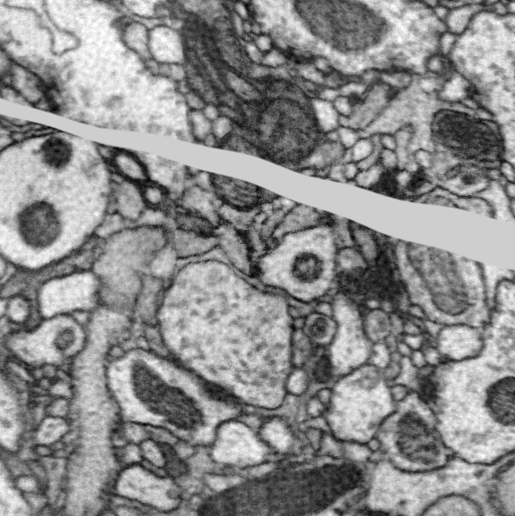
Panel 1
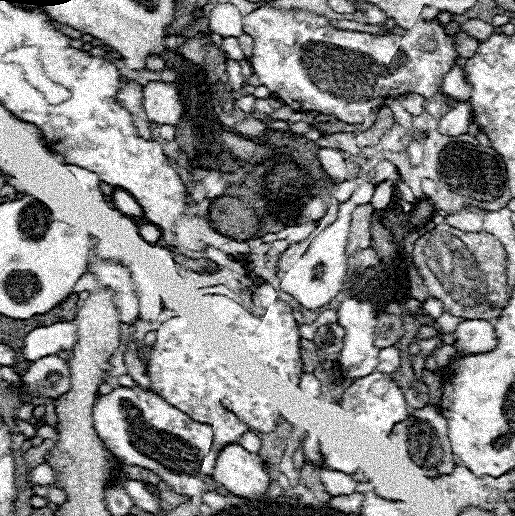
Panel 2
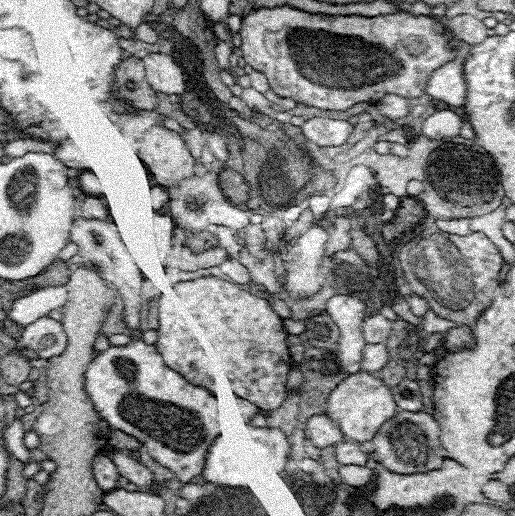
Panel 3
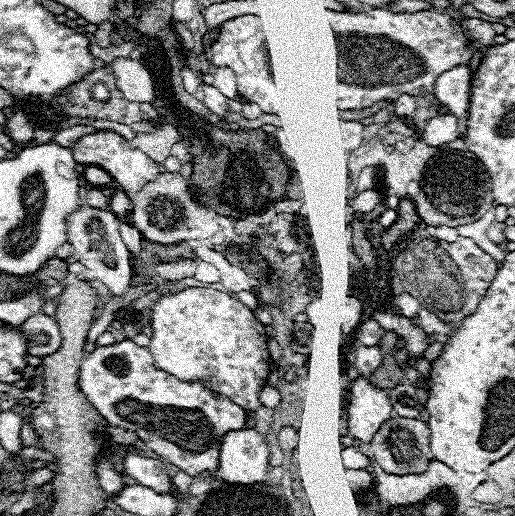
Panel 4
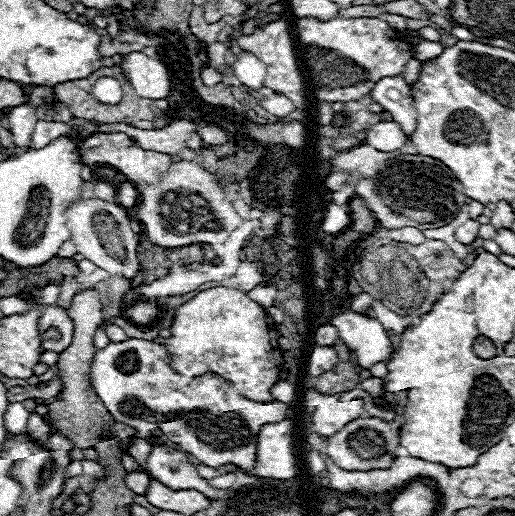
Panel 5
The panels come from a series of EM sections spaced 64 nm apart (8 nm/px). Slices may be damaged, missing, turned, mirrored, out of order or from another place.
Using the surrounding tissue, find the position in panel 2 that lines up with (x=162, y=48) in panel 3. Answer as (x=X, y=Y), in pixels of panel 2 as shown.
(x=165, y=72)

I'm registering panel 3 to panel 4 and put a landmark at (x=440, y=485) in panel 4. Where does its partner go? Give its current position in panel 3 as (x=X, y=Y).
(x=449, y=479)

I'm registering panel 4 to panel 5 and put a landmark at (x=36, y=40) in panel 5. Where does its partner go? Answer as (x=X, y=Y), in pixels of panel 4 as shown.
(x=34, y=42)

